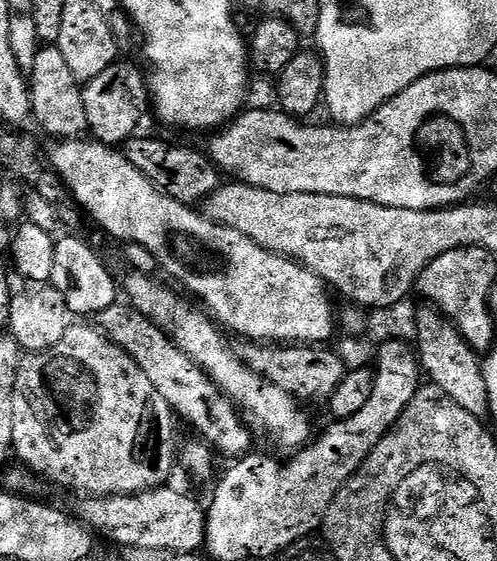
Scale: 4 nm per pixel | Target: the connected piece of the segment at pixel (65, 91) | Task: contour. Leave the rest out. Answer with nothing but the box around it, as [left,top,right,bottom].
[27,46,88,140]

